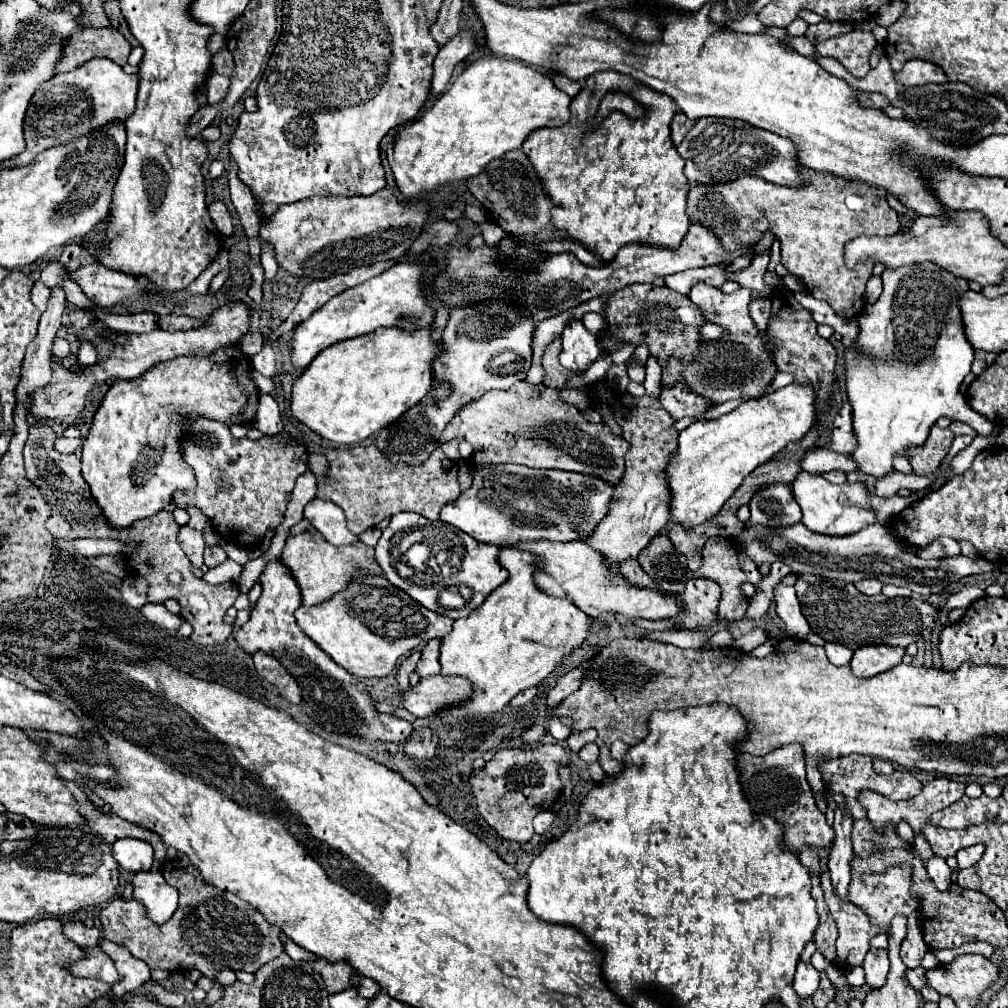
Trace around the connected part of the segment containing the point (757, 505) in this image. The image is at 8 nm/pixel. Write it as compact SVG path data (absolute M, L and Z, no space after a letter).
M768 484L750 500L750 520L762 526L786 526L800 522L802 512L788 484Z

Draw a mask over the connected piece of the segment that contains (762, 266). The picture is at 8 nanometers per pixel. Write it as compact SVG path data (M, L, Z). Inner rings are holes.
M768 252L762 256L754 256L752 264L746 270L740 270L738 274L732 274L728 280L738 282L742 288L752 290L756 296L772 296L774 288L770 288L768 284L764 284L764 274L768 268Z

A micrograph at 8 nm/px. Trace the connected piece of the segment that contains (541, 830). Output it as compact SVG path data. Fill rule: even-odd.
M540 812L536 818L534 818L534 830L536 830L536 834L546 834L548 830L550 830L550 826L552 826L552 822L554 822L554 814L552 812Z

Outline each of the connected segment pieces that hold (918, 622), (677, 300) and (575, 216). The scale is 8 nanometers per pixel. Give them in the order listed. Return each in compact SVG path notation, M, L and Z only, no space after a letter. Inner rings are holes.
M802 574L796 584L796 594L802 604L802 612L812 626L812 632L822 636L826 642L844 644L852 650L872 644L888 644L888 646L902 646L916 642L918 636L932 624L948 624L948 610L952 608L968 608L974 600L984 596L982 588L964 588L950 596L946 608L936 612L928 602L920 596L910 598L886 598L884 594L866 596L856 590L854 584L842 580L828 580L814 574Z
M628 284L620 290L604 294L602 300L606 302L606 330L598 340L602 358L616 352L616 348L622 348L622 344L632 344L636 348L646 344L650 356L656 358L660 366L666 366L670 356L676 356L680 362L688 364L696 354L700 354L698 348L704 342L700 328L708 320L704 312L700 312L700 308L696 308L696 304L688 300L688 296L680 296L666 286L656 288L652 284Z
M596 72L586 78L584 88L572 100L572 116L570 122L560 128L540 128L528 136L522 144L522 152L528 156L536 174L542 182L544 192L552 202L552 220L550 224L554 230L570 242L582 244L584 248L592 250L602 262L614 260L616 252L628 244L646 244L656 248L676 250L680 248L690 220L686 216L686 194L688 194L688 180L684 176L684 160L676 152L670 140L670 122L676 114L676 102L670 96L660 92L652 92L640 84L634 84L632 78L608 72ZM620 90L634 96L640 104L648 110L642 118L630 120L622 112L612 112L596 130L592 128L598 104L606 96L606 92Z

